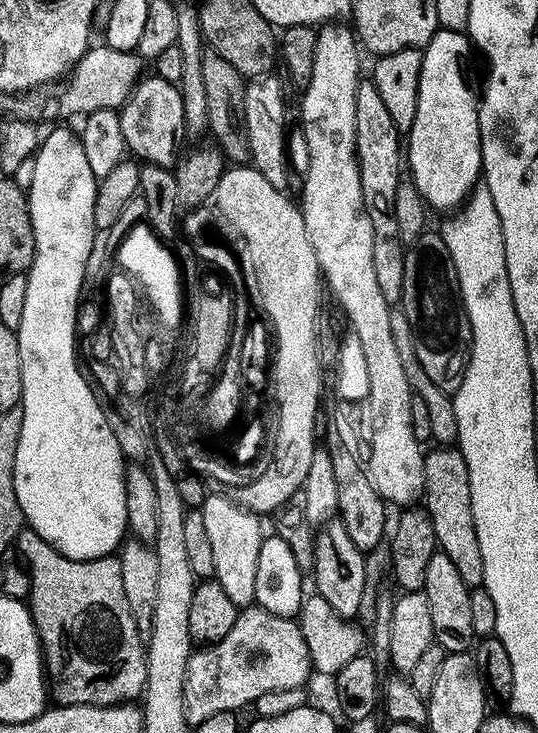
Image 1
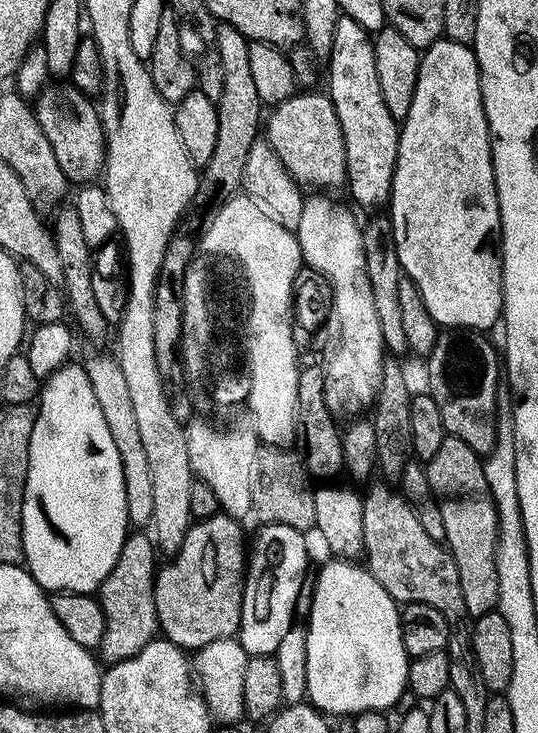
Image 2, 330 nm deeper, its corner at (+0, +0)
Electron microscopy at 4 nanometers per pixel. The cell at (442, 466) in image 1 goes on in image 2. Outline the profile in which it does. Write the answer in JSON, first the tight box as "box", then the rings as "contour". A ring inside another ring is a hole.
{"box":[426,435,500,618],"contour":[[[445,435],[438,454],[427,460],[426,467],[432,492],[440,501],[442,526],[446,530],[443,543],[458,566],[463,601],[473,618],[481,616],[493,611],[498,602],[496,540],[500,536],[498,510],[490,486],[486,486],[484,461],[462,438]]]}

